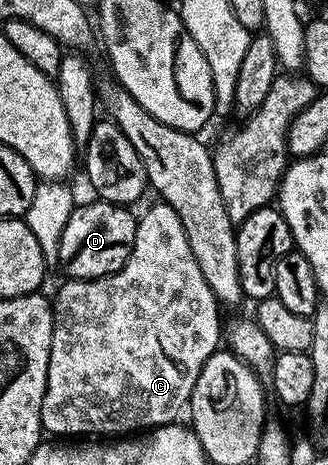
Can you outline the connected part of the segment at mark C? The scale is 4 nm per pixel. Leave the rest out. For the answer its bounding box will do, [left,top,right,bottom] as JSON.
[41,200,221,440]

